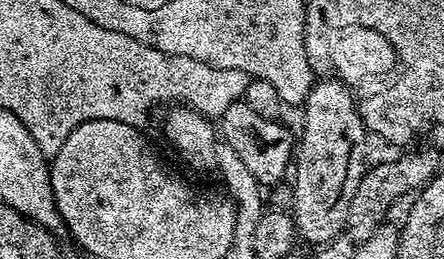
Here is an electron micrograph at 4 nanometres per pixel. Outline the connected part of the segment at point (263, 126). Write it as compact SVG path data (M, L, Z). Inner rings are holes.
M241 99L226 107L224 116L218 121L218 133L223 144L234 147L234 151L238 151L242 163L246 163L246 168L254 174L254 179L260 181L261 186L275 187L285 180L284 172L287 169L289 172L294 161L294 133L281 120L262 119L262 115L257 115Z

